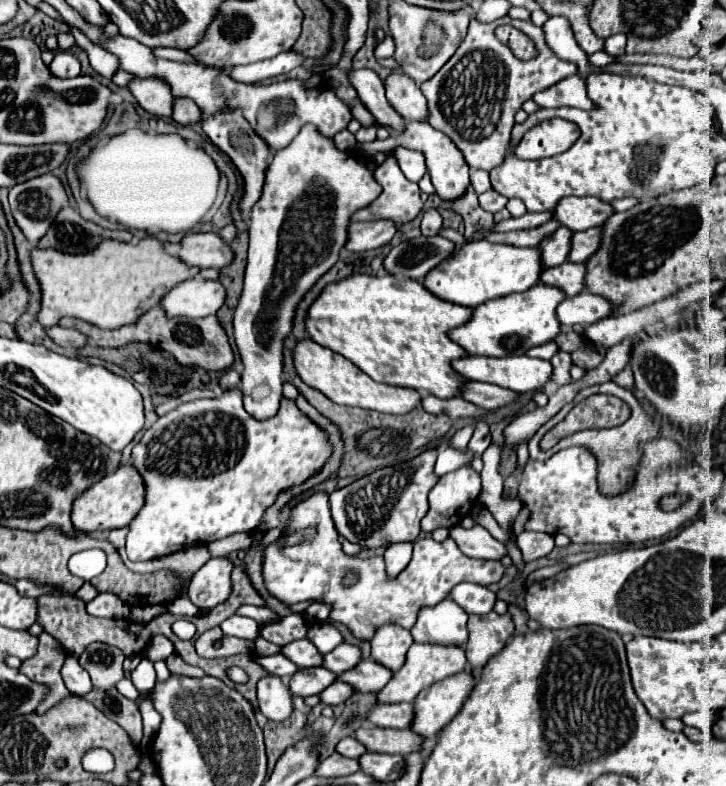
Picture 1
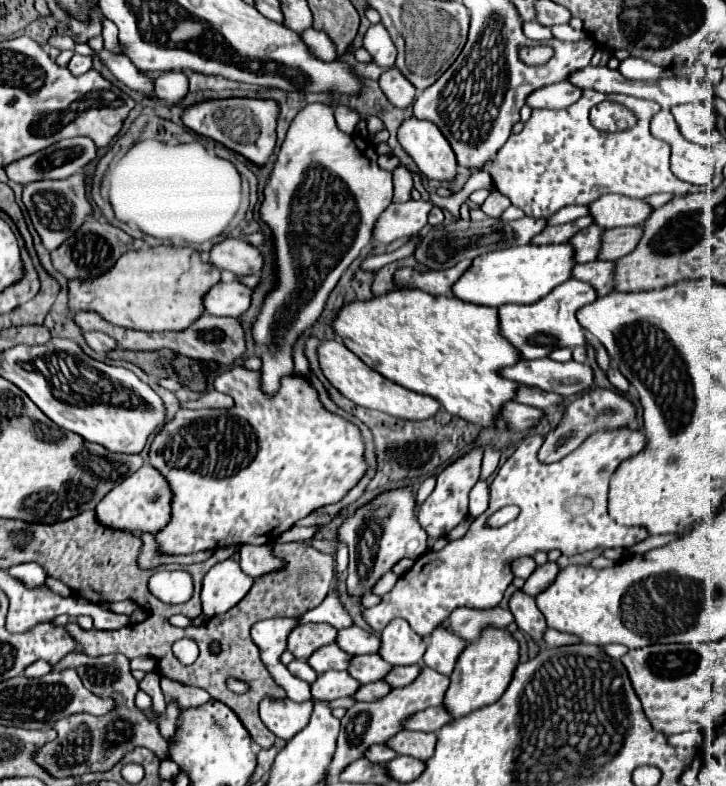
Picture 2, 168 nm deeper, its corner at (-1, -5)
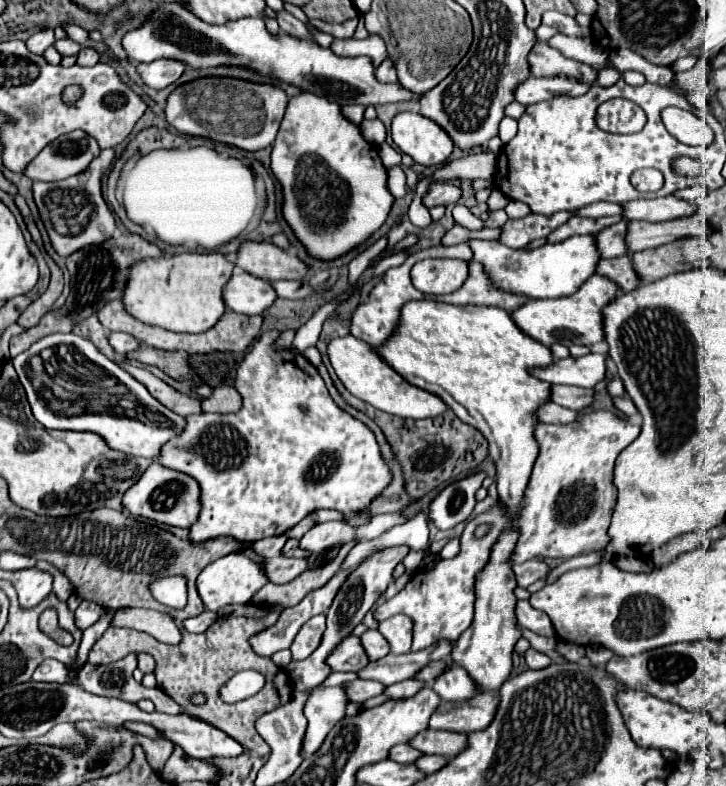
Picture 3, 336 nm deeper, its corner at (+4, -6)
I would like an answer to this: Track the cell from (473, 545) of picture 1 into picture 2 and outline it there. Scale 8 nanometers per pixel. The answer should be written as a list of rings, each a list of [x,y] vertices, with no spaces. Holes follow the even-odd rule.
[[[526,556],[526,558],[518,558],[518,560],[510,562],[510,568],[512,568],[512,574],[514,576],[526,580],[532,574],[532,570],[536,568],[536,562],[530,556]]]

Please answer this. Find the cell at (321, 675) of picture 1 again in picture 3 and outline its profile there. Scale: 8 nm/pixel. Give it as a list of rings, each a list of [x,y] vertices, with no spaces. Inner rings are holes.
[[[357,679],[357,681],[347,683],[347,695],[355,703],[365,703],[367,699],[371,699],[375,695],[381,695],[383,691],[385,691],[385,685],[383,683],[377,683],[377,681]]]

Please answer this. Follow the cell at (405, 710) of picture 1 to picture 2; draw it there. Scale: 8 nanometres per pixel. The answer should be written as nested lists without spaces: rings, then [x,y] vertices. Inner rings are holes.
[[[438,706],[438,708],[426,708],[418,714],[412,714],[404,724],[406,730],[420,730],[420,732],[438,732],[446,722],[450,722],[450,714]]]

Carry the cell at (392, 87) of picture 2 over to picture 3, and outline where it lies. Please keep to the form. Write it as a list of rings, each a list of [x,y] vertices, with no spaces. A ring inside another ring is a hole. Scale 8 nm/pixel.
[[[389,57],[375,69],[375,77],[377,77],[379,81],[383,81],[383,83],[393,83],[393,81],[397,81],[395,65],[393,65],[393,61],[391,61]]]

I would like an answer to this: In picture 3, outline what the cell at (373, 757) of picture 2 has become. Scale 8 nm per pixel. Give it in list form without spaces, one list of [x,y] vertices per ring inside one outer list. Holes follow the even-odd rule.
[[[397,745],[391,749],[391,755],[389,755],[389,759],[397,763],[415,763],[419,757],[423,757],[423,753],[411,745]]]

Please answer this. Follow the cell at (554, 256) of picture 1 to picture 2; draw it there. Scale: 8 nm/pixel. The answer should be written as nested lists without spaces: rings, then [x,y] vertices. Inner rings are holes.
[[[592,224],[584,230],[578,230],[578,234],[574,234],[574,238],[570,238],[570,244],[574,246],[574,260],[578,264],[592,262],[598,256],[600,234],[602,234],[602,228]]]

